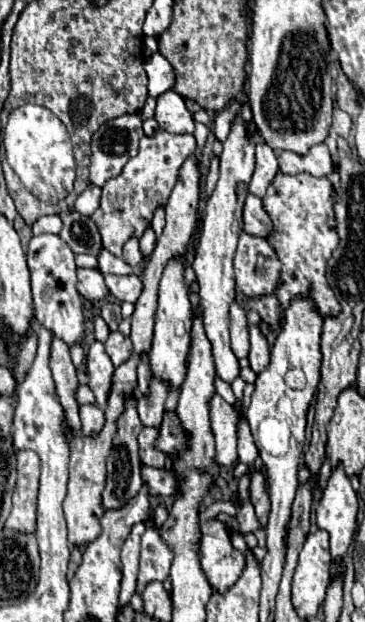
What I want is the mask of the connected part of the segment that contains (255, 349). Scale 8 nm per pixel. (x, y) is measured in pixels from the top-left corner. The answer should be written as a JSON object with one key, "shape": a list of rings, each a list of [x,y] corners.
{"shape":[[[250,323],[250,367],[254,373],[260,373],[264,371],[264,367],[268,365],[268,359],[270,359],[270,349],[268,349],[268,341],[266,341],[266,335],[260,331],[260,325],[256,323]]]}

